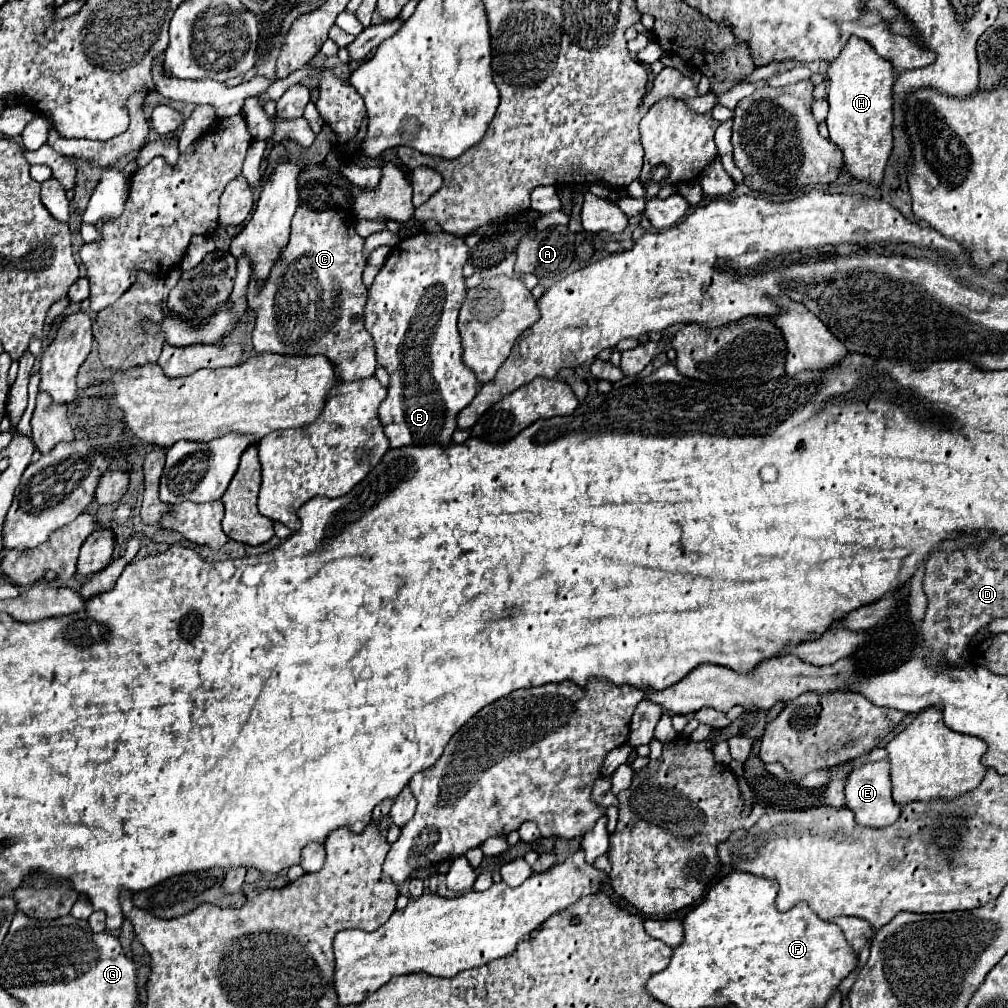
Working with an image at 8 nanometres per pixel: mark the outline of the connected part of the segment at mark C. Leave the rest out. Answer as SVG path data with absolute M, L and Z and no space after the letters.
M301 201L295 217L291 239L277 263L271 269L271 277L263 289L255 289L249 283L249 307L257 313L257 323L253 331L253 345L259 353L279 353L279 355L325 355L339 373L339 381L351 383L375 373L375 347L369 331L363 327L363 309L367 299L367 289L361 281L363 267L363 237L355 233L355 219L345 219L343 211L313 211L305 201Z

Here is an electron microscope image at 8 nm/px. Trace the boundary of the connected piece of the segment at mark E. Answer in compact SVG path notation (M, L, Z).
M875 761L867 763L857 771L851 771L847 785L845 785L845 797L847 807L855 813L857 823L867 827L887 827L893 825L893 821L899 819L901 807L891 797L891 779L889 779L889 761Z

